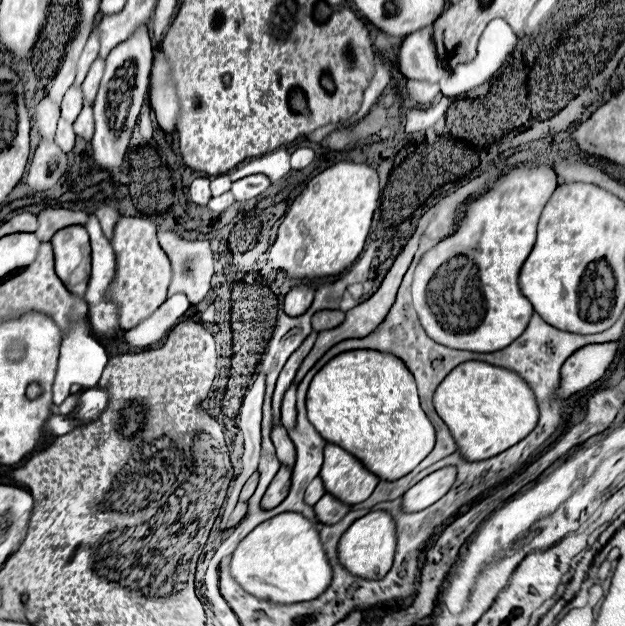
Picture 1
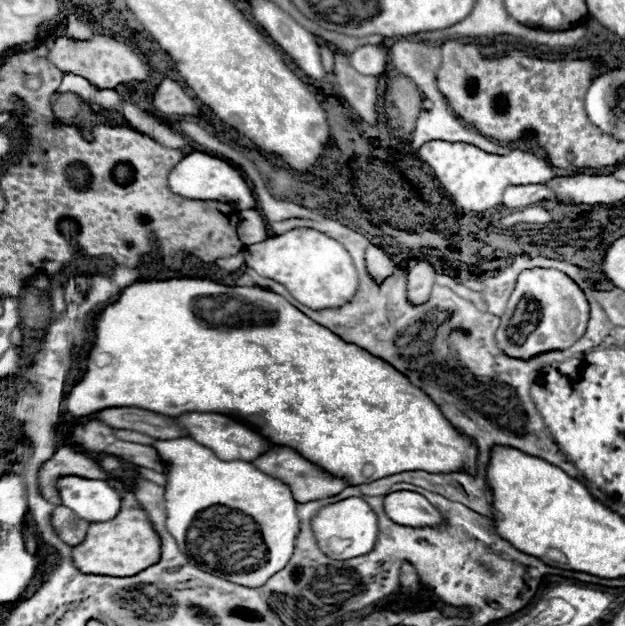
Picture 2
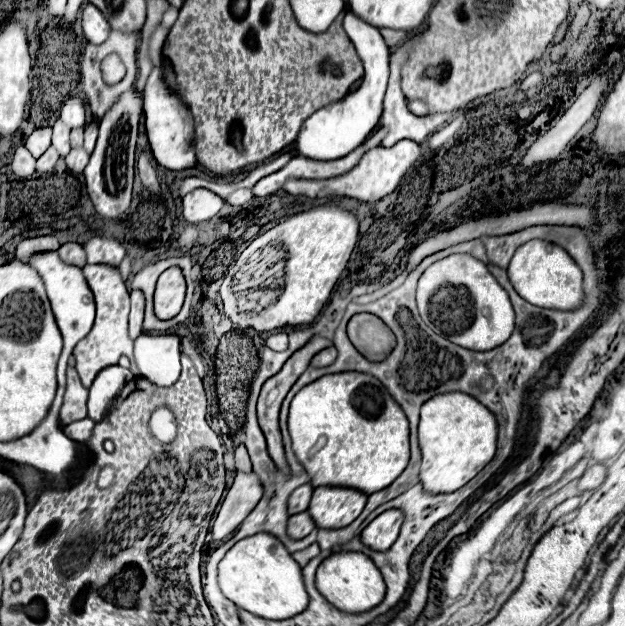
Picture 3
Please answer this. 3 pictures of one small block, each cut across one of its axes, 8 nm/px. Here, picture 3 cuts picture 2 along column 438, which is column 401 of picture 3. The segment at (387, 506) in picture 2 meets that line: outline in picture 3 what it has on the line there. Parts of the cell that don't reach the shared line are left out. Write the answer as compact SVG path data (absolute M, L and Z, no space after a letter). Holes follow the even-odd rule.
M386 510L378 518L374 518L360 534L362 542L376 552L386 552L390 544L398 538L400 524L404 520L404 514L400 510Z

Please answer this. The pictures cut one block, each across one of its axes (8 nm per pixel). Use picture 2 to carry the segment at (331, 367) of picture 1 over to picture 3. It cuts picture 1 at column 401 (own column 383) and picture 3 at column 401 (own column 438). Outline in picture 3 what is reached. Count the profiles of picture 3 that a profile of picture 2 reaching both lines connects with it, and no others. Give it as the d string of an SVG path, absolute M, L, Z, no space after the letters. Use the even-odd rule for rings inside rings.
M360 372L326 374L298 390L290 402L288 432L292 438L292 450L298 462L306 468L314 488L350 486L370 496L392 484L404 472L410 458L410 426L402 408L392 400L392 396L374 376Z

